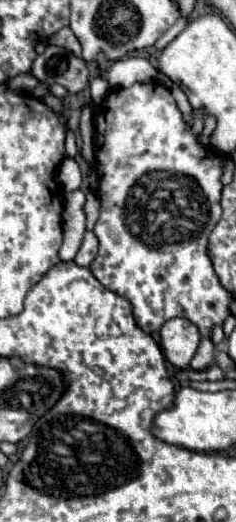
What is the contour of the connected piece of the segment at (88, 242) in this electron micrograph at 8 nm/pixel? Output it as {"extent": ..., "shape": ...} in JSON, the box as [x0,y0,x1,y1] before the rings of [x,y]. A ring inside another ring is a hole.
{"extent":[76,231,98,267],"shape":[[[86,231],[84,233],[84,241],[80,245],[80,251],[76,253],[76,263],[82,265],[82,267],[88,267],[92,263],[92,259],[96,257],[96,251],[98,251],[98,239],[92,231]]]}

